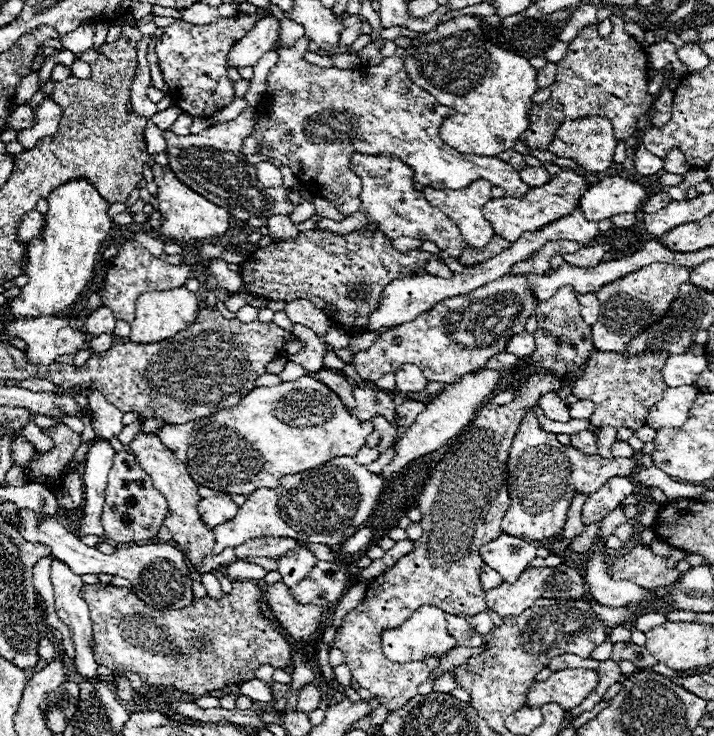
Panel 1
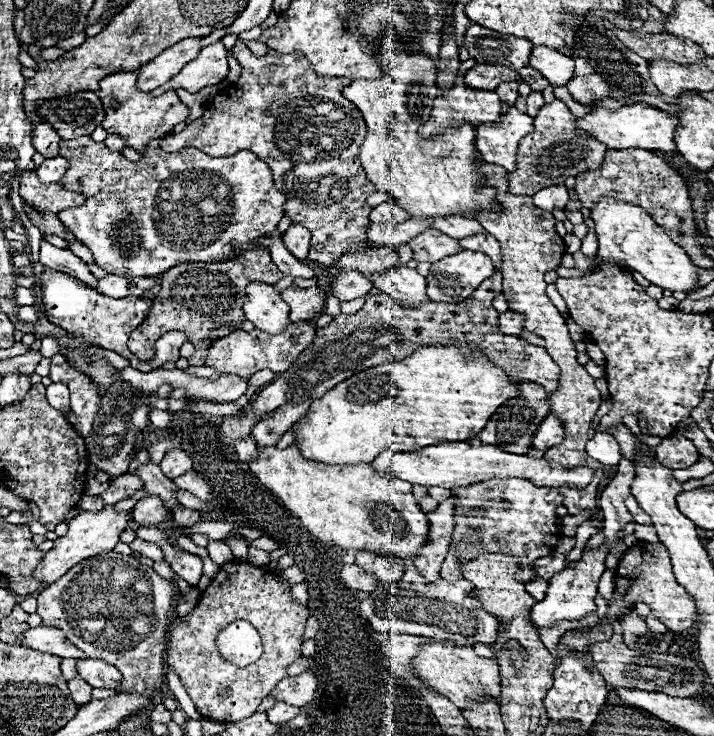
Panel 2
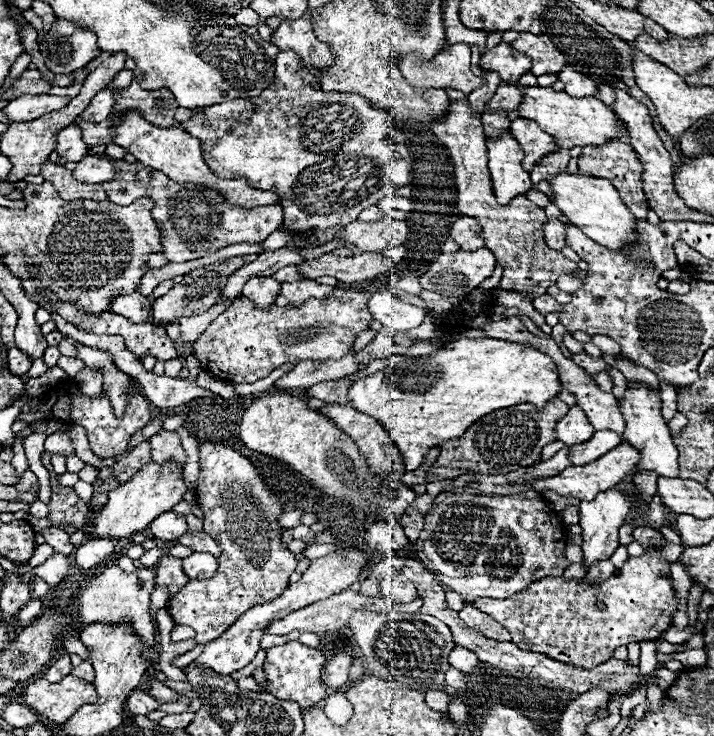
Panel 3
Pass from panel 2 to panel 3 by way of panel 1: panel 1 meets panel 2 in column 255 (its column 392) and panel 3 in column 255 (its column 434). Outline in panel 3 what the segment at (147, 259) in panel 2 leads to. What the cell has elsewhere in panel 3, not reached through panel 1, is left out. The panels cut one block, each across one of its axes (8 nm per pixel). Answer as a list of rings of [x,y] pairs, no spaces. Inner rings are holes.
[[[114,160],[114,166],[118,170],[118,176],[102,184],[104,190],[108,192],[108,200],[127,206],[142,196],[154,198],[156,206],[152,210],[152,218],[158,224],[158,230],[162,234],[164,256],[170,262],[198,260],[226,246],[242,242],[262,244],[282,224],[282,206],[258,206],[252,210],[242,210],[230,206],[214,190],[196,184],[176,184],[162,172],[150,170],[143,164]]]

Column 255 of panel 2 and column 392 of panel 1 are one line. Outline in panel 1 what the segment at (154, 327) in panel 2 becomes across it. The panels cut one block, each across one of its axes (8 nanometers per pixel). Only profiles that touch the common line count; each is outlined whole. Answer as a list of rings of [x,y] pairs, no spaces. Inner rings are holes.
[[[306,230],[294,240],[278,240],[264,248],[258,248],[242,262],[242,288],[238,292],[278,302],[292,302],[304,298],[316,308],[324,310],[328,304],[336,308],[328,318],[350,336],[358,336],[368,328],[368,316],[378,308],[382,290],[392,280],[412,276],[418,268],[424,268],[426,260],[440,260],[430,252],[412,250],[400,254],[392,248],[392,242],[382,234],[374,232],[352,232],[350,236]]]

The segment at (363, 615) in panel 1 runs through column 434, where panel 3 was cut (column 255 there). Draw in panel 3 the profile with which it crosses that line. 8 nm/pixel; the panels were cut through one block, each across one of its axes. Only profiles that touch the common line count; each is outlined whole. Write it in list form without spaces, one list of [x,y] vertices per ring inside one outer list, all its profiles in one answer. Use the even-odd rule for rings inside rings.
[[[204,442],[200,446],[200,474],[196,484],[194,492],[204,514],[204,532],[218,540],[222,556],[212,578],[190,580],[170,600],[168,608],[176,624],[196,630],[198,644],[208,644],[222,636],[246,610],[278,598],[296,570],[296,558],[282,544],[278,518],[284,512],[284,504],[268,490],[260,470],[246,454],[220,442]]]

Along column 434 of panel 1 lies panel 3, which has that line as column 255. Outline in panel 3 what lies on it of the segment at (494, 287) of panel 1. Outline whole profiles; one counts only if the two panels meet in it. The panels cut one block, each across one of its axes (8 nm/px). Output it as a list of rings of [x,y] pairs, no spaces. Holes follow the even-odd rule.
[[[334,288],[328,298],[312,298],[298,308],[280,308],[276,304],[258,308],[246,296],[238,296],[194,344],[194,356],[202,362],[204,370],[240,384],[262,380],[286,362],[342,358],[352,350],[356,336],[368,330],[368,324],[374,320],[368,310],[370,296],[372,292],[364,290]]]

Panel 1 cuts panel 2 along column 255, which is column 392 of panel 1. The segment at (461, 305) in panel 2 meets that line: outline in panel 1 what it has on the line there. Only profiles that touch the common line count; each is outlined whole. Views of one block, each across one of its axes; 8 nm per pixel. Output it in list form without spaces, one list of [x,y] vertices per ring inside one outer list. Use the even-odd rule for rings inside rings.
[[[354,386],[354,398],[356,398],[354,416],[358,416],[358,420],[372,420],[372,416],[380,414],[380,416],[386,416],[386,420],[394,424],[396,404],[388,392],[380,392],[368,386],[364,388]]]

